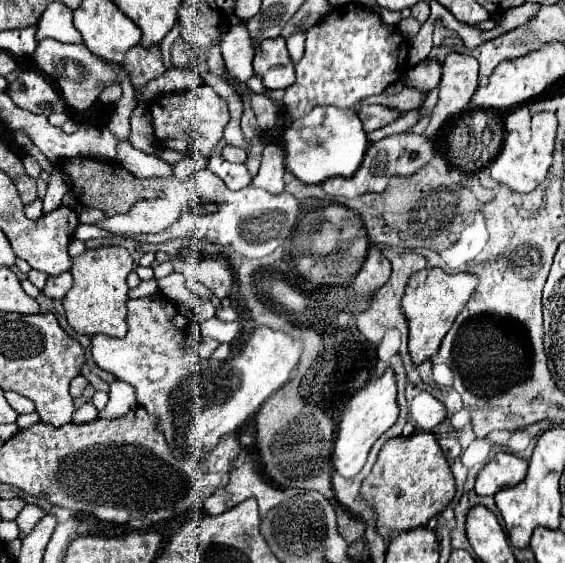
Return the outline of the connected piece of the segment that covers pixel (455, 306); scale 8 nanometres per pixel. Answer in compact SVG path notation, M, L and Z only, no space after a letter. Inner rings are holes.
M427 267L411 275L407 291L403 295L403 311L409 319L409 353L415 365L431 359L437 353L445 333L451 329L455 317L463 311L465 303L479 285L479 277L473 273L445 273L439 267Z

